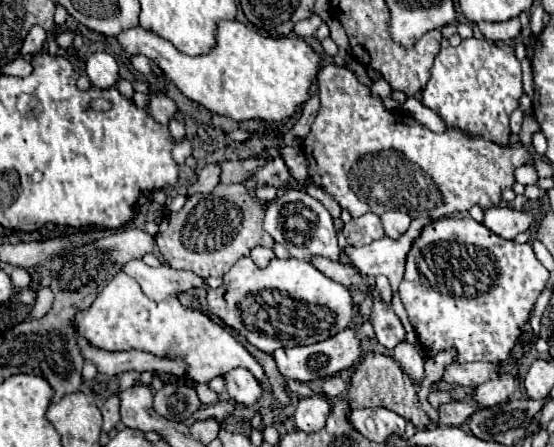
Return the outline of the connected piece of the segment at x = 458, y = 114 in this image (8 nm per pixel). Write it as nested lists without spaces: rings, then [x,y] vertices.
[[[470,38],[456,48],[450,46],[438,52],[432,76],[422,92],[422,104],[434,110],[448,128],[458,128],[472,138],[486,138],[498,146],[510,146],[508,118],[518,108],[520,96],[522,74],[514,48]]]

